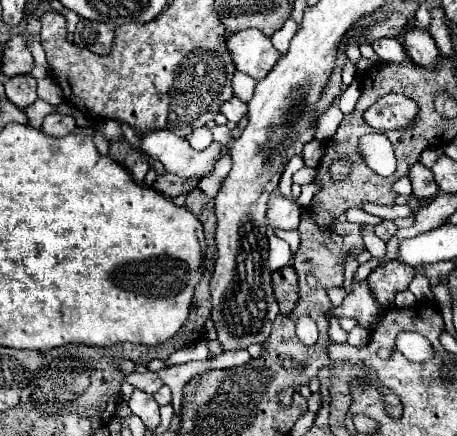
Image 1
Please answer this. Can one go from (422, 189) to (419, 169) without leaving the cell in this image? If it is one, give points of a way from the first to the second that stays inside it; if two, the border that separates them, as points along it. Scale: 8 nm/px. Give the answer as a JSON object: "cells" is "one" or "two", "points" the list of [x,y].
{"cells":"one","points":[[418,179]]}

